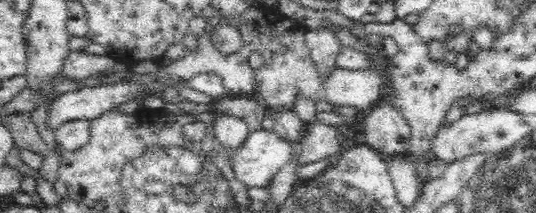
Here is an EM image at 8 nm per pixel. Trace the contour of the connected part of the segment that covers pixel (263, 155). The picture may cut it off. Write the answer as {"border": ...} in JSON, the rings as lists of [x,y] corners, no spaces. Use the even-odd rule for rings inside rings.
{"border":[[[250,132],[246,141],[237,149],[229,150],[229,163],[237,180],[249,187],[265,188],[267,183],[291,157],[289,142],[274,132]]]}

